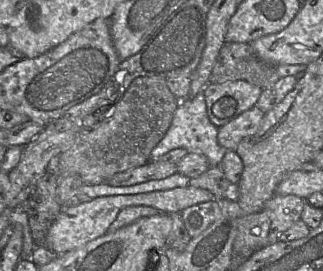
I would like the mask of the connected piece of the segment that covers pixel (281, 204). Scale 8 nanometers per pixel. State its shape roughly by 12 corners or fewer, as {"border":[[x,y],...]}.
{"border":[[274,195],[263,209],[268,243],[300,219],[305,200]]}

